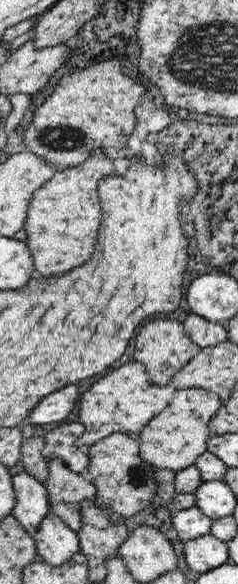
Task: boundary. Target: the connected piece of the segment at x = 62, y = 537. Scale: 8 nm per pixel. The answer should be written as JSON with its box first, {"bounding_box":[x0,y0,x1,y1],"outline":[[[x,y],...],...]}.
{"bounding_box":[32,513,79,567],"outline":[[[53,513],[43,520],[39,530],[32,534],[35,539],[38,560],[59,567],[71,561],[73,554],[79,553],[79,537]]]}

